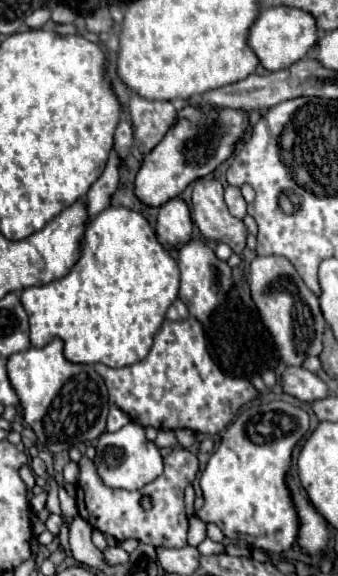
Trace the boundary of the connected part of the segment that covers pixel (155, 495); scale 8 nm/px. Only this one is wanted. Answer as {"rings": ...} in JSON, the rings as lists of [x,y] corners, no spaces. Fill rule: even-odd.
{"rings":[[[174,448],[168,456],[164,456],[164,472],[150,484],[146,484],[142,490],[118,490],[110,488],[102,482],[98,476],[96,464],[82,456],[80,462],[80,476],[76,484],[76,504],[80,516],[96,530],[114,536],[118,542],[124,542],[128,538],[136,538],[144,544],[152,546],[166,546],[166,548],[180,548],[186,544],[186,532],[188,532],[188,520],[184,514],[184,490],[198,472],[198,458],[196,454],[188,452],[186,448]],[[150,494],[154,508],[146,510],[140,508],[140,496]]]}

